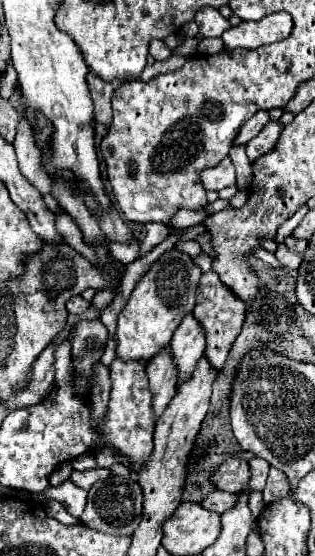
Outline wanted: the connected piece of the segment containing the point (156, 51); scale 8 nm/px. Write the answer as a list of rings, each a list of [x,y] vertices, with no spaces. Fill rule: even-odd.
[[[152,40],[150,42],[150,56],[154,60],[166,60],[166,58],[170,58],[170,50],[166,48],[166,44],[162,40]]]

